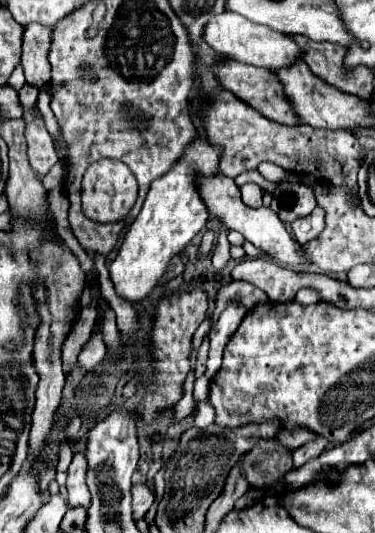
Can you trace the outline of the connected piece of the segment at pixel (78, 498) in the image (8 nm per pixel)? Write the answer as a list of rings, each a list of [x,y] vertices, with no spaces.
[[[74,454],[74,460],[68,468],[68,506],[78,508],[78,506],[88,506],[90,504],[90,492],[86,490],[86,458],[82,454]]]

